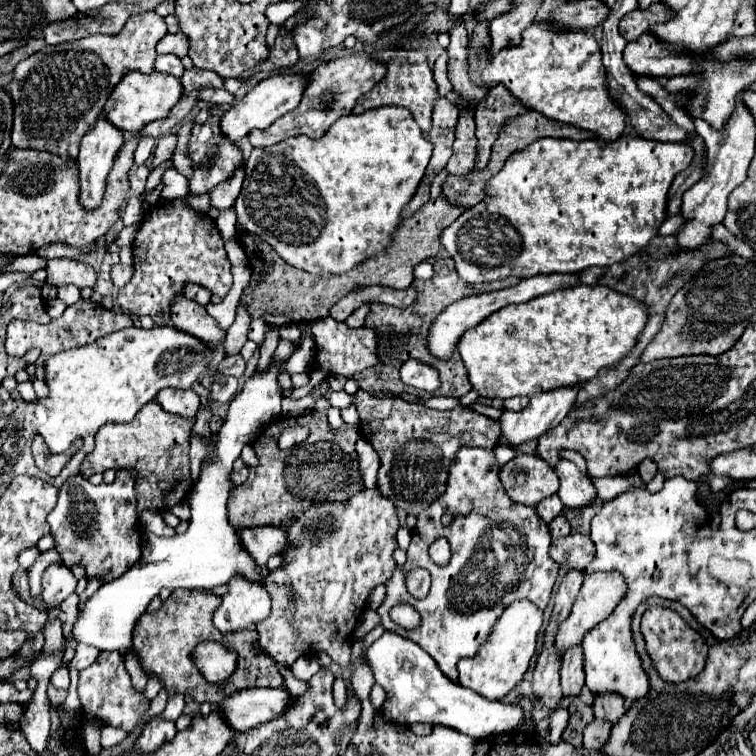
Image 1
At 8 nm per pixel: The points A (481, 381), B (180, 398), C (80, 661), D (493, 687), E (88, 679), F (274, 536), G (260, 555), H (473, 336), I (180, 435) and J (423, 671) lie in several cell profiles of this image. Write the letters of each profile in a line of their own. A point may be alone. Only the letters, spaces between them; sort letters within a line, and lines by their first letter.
A H
B
C
D
E
F G
I
J

